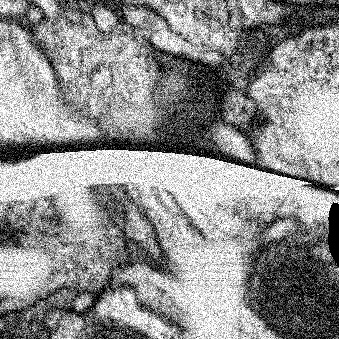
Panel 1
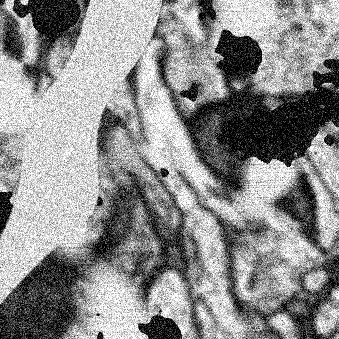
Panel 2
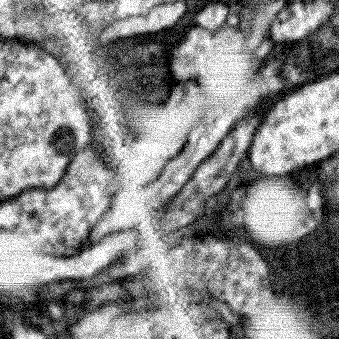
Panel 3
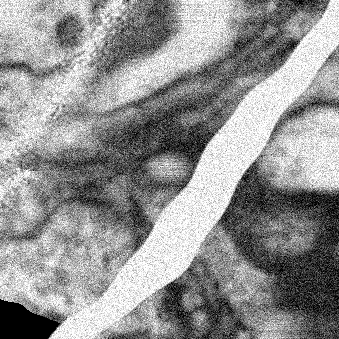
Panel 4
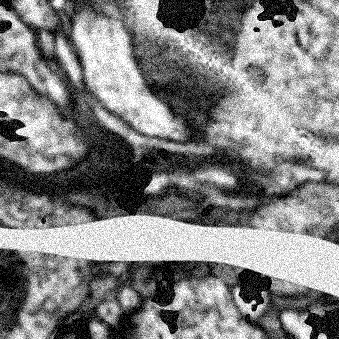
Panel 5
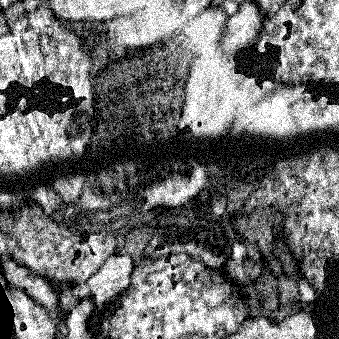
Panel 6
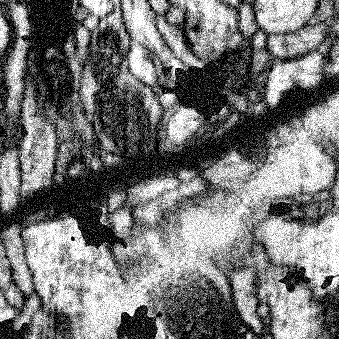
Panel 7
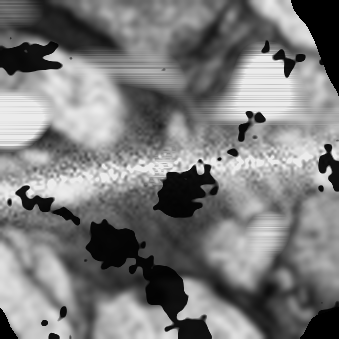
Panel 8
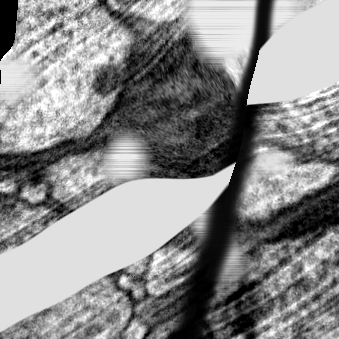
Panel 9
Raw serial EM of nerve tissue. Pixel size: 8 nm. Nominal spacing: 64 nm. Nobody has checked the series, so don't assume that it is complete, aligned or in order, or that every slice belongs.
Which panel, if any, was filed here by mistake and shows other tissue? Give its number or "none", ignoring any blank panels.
7

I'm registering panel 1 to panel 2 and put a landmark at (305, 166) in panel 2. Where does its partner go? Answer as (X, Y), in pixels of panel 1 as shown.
(197, 51)

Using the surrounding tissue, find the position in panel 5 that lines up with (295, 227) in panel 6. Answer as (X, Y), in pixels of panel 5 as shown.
(64, 281)

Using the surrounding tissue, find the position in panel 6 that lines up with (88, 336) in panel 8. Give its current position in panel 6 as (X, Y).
(66, 26)

